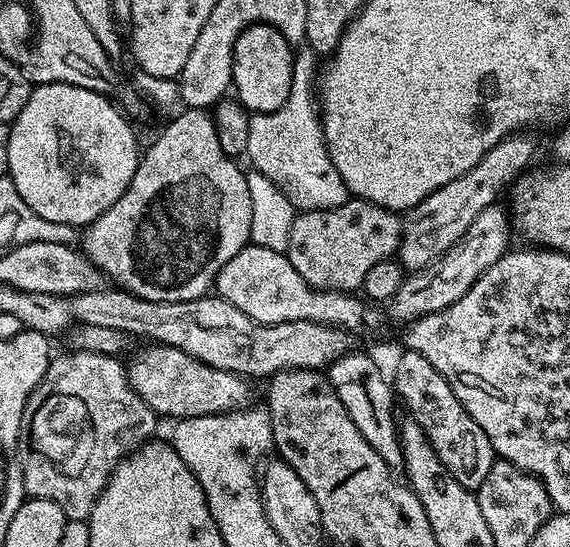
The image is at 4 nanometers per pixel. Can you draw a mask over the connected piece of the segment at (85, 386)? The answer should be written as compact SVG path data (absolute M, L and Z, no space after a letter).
M82 350L64 353L50 361L43 380L39 380L23 408L17 459L21 461L23 484L28 497L55 500L55 504L63 508L68 521L84 522L122 458L129 457L156 435L153 433L157 430L159 418L133 390L126 367L122 363L120 366L114 355Z

